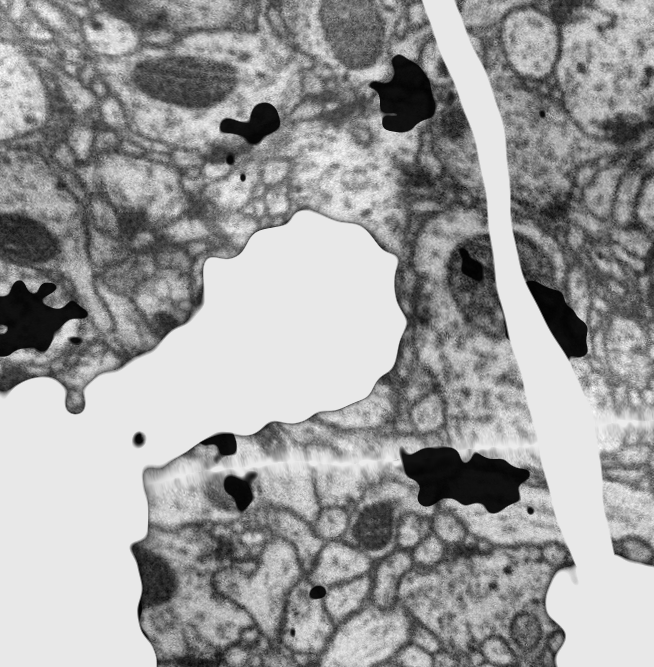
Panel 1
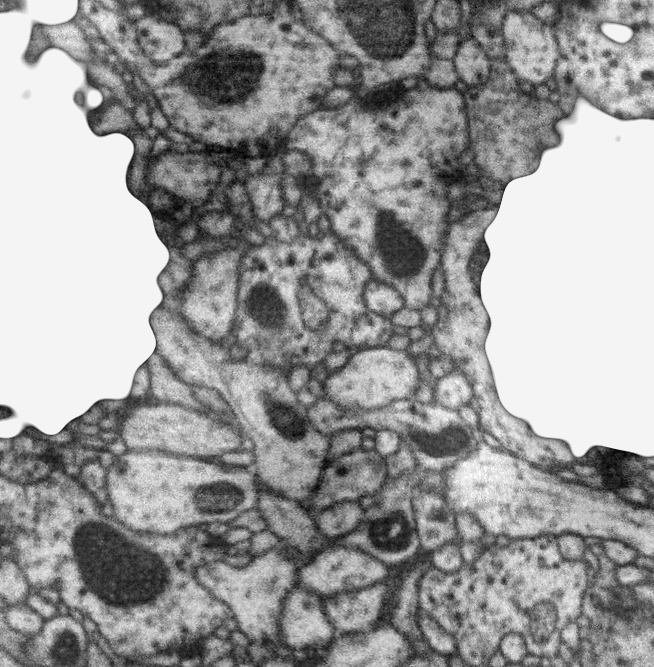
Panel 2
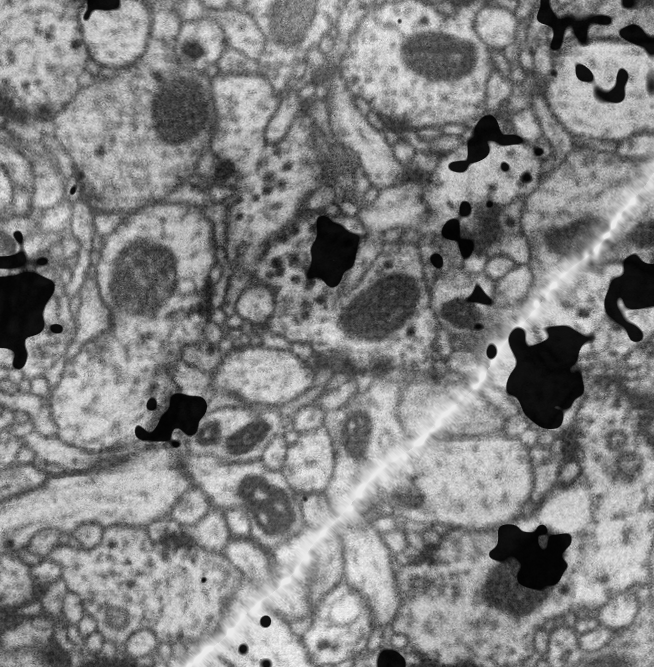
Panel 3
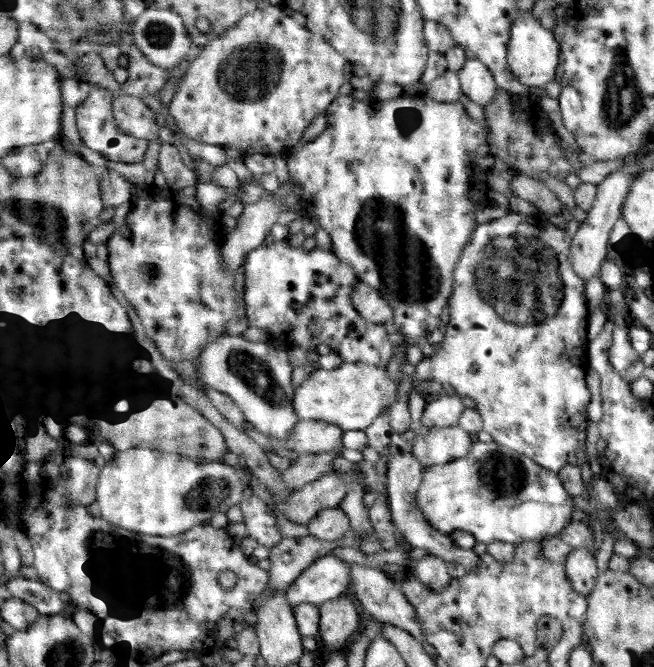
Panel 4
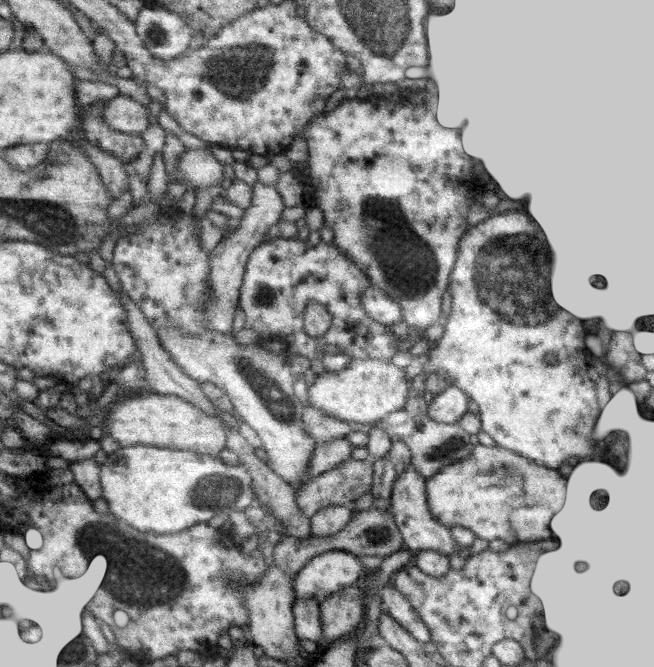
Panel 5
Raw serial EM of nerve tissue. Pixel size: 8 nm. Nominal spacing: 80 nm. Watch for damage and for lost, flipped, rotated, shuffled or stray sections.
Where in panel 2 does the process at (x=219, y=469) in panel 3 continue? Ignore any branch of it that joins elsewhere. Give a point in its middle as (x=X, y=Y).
(x=387, y=532)

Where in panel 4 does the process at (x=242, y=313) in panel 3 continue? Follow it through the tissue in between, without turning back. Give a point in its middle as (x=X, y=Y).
(x=367, y=302)

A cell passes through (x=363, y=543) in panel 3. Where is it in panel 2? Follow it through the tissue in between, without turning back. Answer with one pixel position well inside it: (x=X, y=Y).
(x=254, y=590)

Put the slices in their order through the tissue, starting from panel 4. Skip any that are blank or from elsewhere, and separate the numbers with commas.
4, 5, 2, 1, 3

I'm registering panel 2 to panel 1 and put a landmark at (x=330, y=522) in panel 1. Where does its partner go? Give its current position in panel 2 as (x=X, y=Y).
(x=341, y=518)

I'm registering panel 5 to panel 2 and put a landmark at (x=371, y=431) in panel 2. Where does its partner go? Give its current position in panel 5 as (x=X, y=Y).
(x=365, y=440)

